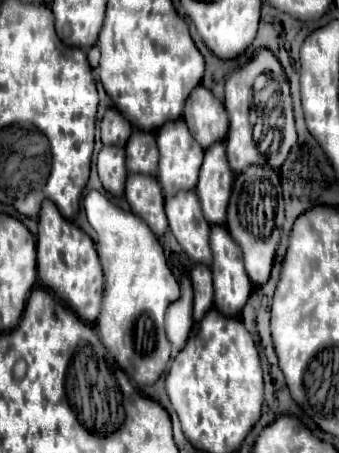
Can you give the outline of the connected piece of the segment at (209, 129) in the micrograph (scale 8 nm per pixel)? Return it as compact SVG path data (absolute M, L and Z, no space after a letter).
M198 86L188 96L184 122L204 150L208 150L210 144L216 144L216 140L224 140L228 134L228 114L222 102L204 86Z

